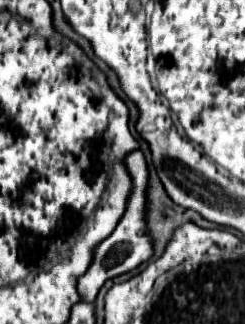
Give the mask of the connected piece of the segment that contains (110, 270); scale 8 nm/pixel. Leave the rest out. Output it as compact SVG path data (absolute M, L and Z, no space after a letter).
M139 150L131 152L125 156L125 166L127 172L131 176L131 194L127 198L127 210L121 216L117 228L113 230L113 234L109 238L105 238L103 242L99 242L93 250L93 260L91 266L87 268L87 272L83 276L77 278L77 290L83 302L93 302L99 288L115 276L121 276L125 272L135 270L141 262L147 262L153 256L153 246L151 246L151 238L147 236L147 226L145 226L145 186L147 186L147 164L145 158Z

